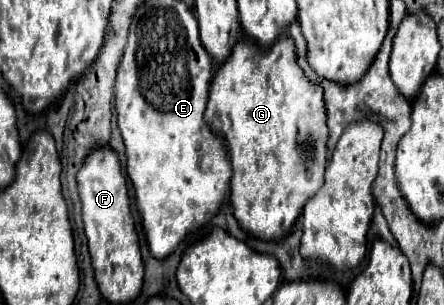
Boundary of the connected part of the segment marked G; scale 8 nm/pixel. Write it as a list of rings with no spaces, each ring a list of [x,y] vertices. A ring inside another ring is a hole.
[[[280,37],[272,49],[260,49],[252,39],[238,41],[230,57],[214,73],[204,117],[212,131],[222,135],[228,143],[228,157],[232,163],[230,203],[240,227],[260,239],[280,239],[288,235],[304,203],[324,183],[324,169],[328,163],[324,91],[320,85],[306,81],[298,65],[294,41],[290,37]]]

